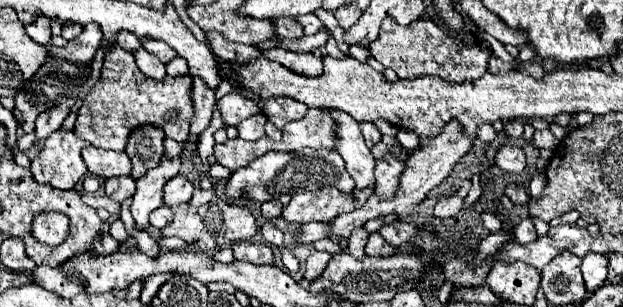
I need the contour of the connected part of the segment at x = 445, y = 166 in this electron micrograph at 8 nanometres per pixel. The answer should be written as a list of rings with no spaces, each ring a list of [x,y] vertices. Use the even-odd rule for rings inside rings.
[[[451,120],[451,124],[445,126],[443,134],[435,136],[433,140],[423,140],[423,152],[415,152],[415,156],[411,156],[411,164],[407,164],[407,172],[403,174],[403,180],[401,180],[401,186],[395,194],[393,200],[381,200],[377,198],[375,194],[367,200],[367,204],[359,210],[353,210],[349,214],[343,214],[339,218],[335,218],[335,222],[329,222],[331,224],[331,232],[329,232],[329,238],[331,240],[339,240],[339,238],[349,238],[351,232],[359,226],[363,226],[367,220],[371,218],[379,218],[379,216],[387,216],[387,214],[398,214],[399,220],[405,220],[417,204],[421,204],[427,196],[429,190],[433,190],[435,186],[439,186],[447,176],[449,172],[453,170],[453,166],[471,150],[473,146],[473,140],[469,134],[463,132],[463,126],[459,120]]]

